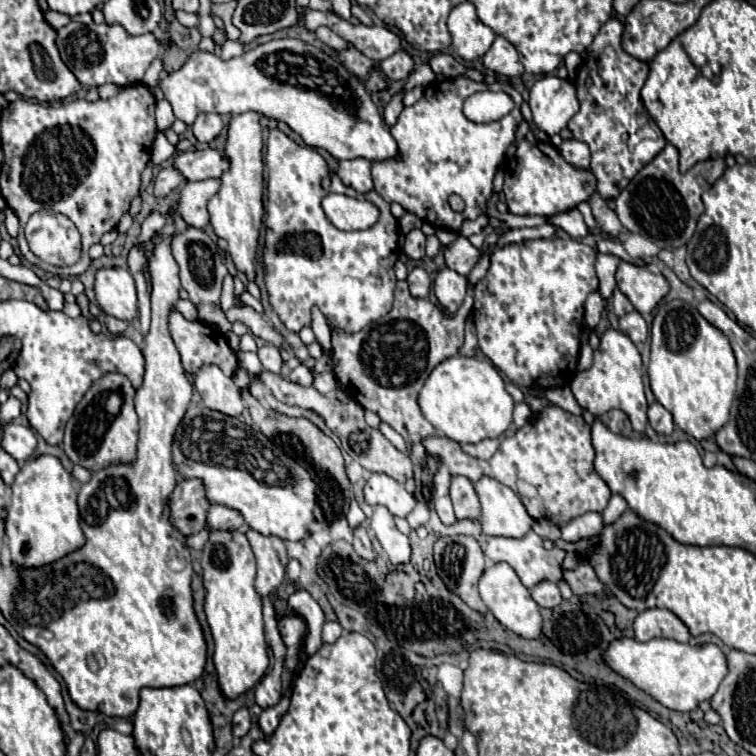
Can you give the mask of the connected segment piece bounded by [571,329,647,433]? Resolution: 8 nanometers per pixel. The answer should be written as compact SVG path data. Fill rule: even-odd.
M607 329L601 337L601 345L595 351L593 365L591 369L577 373L575 379L571 381L571 391L581 405L581 409L591 411L595 417L611 411L611 409L621 409L627 413L633 431L643 433L647 427L647 399L643 393L643 365L641 365L641 355L637 347L631 343L631 339L617 331L617 329Z

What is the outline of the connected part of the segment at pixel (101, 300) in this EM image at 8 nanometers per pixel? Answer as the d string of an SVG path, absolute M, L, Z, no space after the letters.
M123 267L99 269L95 273L95 297L99 307L117 319L131 321L137 317L137 293L131 273Z

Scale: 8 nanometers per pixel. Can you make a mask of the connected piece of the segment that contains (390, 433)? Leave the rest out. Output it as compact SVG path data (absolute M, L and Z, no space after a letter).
M381 423L379 431L381 431L381 433L383 433L383 435L385 435L385 437L387 437L387 439L389 439L389 441L391 441L391 443L393 443L397 449L399 449L399 451L409 453L409 451L407 451L407 445L405 445L405 439L403 439L403 437L401 437L401 435L399 435L395 429L391 429L387 423Z

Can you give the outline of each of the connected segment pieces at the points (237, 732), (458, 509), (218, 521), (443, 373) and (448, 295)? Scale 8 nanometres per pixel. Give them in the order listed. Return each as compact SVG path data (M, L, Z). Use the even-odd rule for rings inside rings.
M241 707L235 717L233 717L233 735L235 737L245 737L247 731L251 727L251 717L249 717L249 711L247 707Z
M455 477L451 481L451 501L457 519L481 519L481 503L467 477Z
M213 505L209 509L209 515L207 515L207 525L213 529L235 531L241 525L245 525L245 519L237 509L231 509L227 505Z
M453 355L445 361L441 361L427 377L423 389L419 391L419 407L421 407L421 413L425 415L425 419L437 431L441 431L445 437L455 439L459 443L479 443L481 439L487 439L487 437L499 437L505 429L509 429L513 425L515 403L513 403L511 395L505 391L505 383L489 359Z
M449 267L441 269L433 281L433 289L437 295L437 301L445 307L447 313L455 315L459 305L465 299L465 289L467 289L467 279Z

